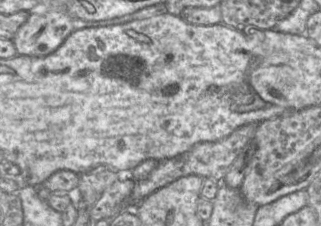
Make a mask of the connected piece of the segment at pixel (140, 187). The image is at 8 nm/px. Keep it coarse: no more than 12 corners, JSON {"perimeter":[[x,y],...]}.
{"perimeter":[[259,123],[159,161],[135,182],[131,205],[193,174],[221,182]]}

